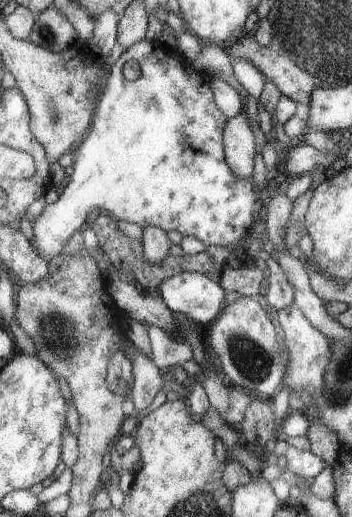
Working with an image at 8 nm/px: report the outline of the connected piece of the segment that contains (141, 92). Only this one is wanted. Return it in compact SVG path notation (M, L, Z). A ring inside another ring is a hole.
M140 40L132 44L128 49L124 50L116 62L111 62L111 70L109 72L109 79L105 82L102 90L98 94L98 102L96 108L93 110L93 120L86 132L82 142L73 147L74 150L74 163L72 166L72 174L68 184L62 190L57 200L48 205L44 205L43 209L34 219L31 224L33 230L33 238L30 241L31 250L38 257L44 259L46 262L53 256L58 255L62 247L69 241L74 231L83 229L86 226L87 220L94 212L108 214L115 221L126 221L134 223L142 230L148 226L160 228L168 232L176 230L182 237L193 237L204 245L217 245L217 246L232 246L238 244L250 230L250 226L256 220L256 214L260 210L259 198L254 194L254 184L246 184L242 179L238 179L229 170L229 166L224 162L225 154L222 154L222 126L226 126L226 116L218 110L214 103L214 94L210 88L210 76L207 73L200 73L194 70L192 66L182 58L177 50L171 50L162 46L158 40ZM125 62L134 62L140 67L140 76L134 82L128 82L122 75L122 66Z

